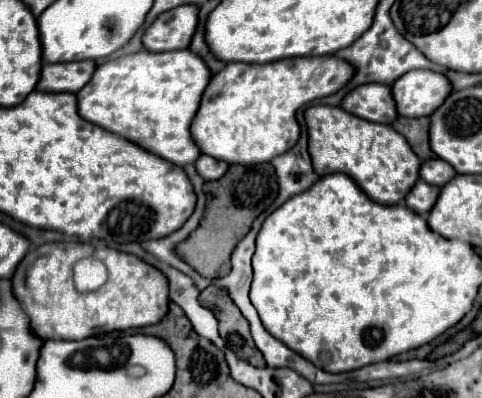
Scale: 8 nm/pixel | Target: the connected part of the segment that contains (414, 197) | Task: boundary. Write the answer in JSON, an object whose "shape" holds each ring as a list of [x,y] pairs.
{"shape":[[[418,179],[416,185],[410,189],[410,193],[406,195],[404,205],[406,205],[408,209],[416,211],[418,215],[426,215],[426,213],[432,209],[432,205],[436,203],[438,193],[440,193],[440,187],[422,183],[422,179]]]}

